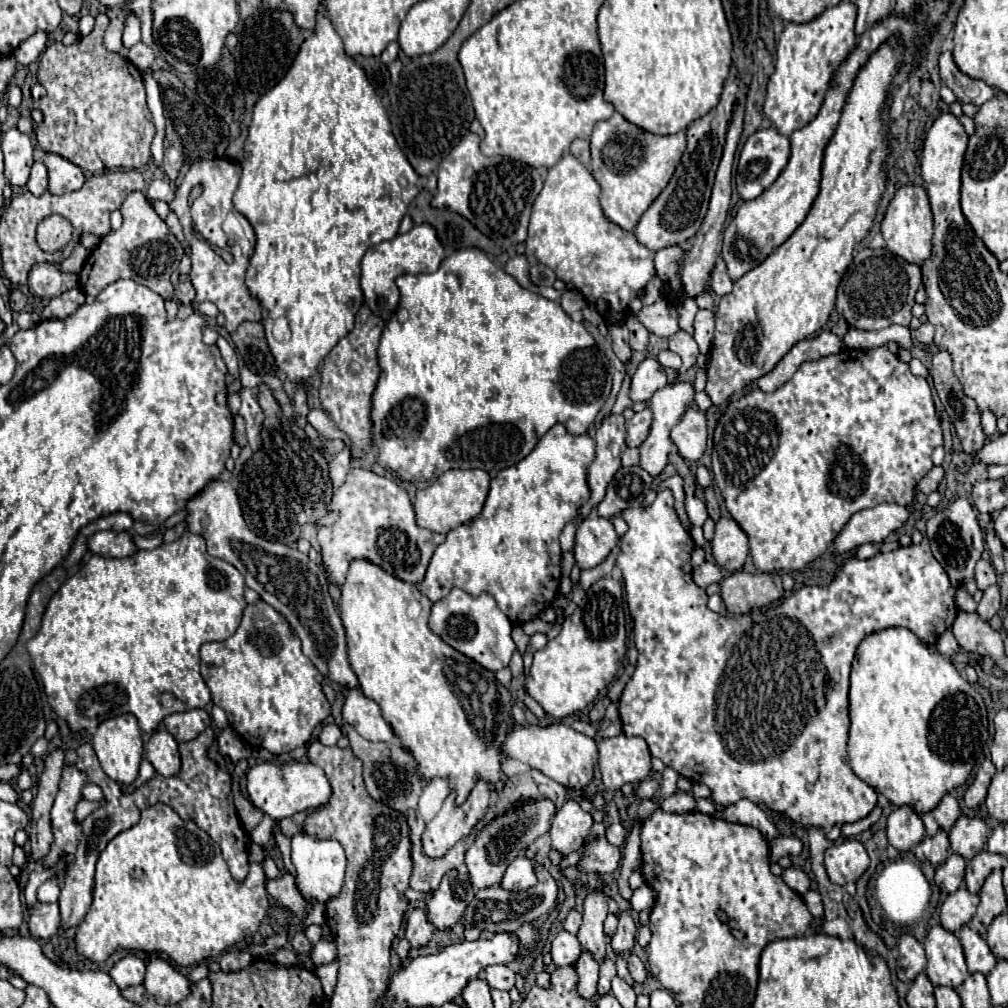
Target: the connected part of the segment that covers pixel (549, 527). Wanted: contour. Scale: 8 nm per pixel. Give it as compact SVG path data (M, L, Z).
M564 424L552 426L536 444L536 448L522 458L518 464L500 470L490 480L490 492L484 502L482 512L466 524L450 530L446 534L446 542L442 542L426 570L422 584L418 584L420 592L428 596L432 602L442 600L454 586L462 588L472 596L480 596L488 592L498 602L500 610L510 618L512 624L524 624L534 620L538 614L550 608L560 586L560 566L562 552L558 536L562 528L580 512L580 506L590 498L586 470L596 458L596 442L588 434L572 436L568 434Z

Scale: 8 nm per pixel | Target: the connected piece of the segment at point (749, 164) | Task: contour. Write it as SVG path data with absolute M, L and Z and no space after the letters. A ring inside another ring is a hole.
M776 128L754 132L746 140L746 144L740 152L740 162L738 162L738 170L736 170L738 194L744 200L758 198L778 178L778 174L784 170L784 166L788 162L788 156L790 156L790 140L786 136L782 136Z

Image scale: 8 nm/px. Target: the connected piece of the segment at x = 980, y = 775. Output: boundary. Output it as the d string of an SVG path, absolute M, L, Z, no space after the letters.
M986 760L986 762L980 766L980 770L976 772L974 782L968 786L968 790L966 790L966 794L964 794L964 804L966 804L968 808L978 808L978 806L984 802L986 792L988 792L988 786L990 786L990 780L992 780L994 774L996 774L994 764L992 764L990 760Z

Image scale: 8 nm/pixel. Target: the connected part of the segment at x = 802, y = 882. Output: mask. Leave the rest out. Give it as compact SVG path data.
M786 868L784 874L782 874L782 878L784 878L784 882L786 882L792 890L796 890L798 894L808 892L808 888L810 888L810 878L808 878L802 870L798 870L798 868Z

